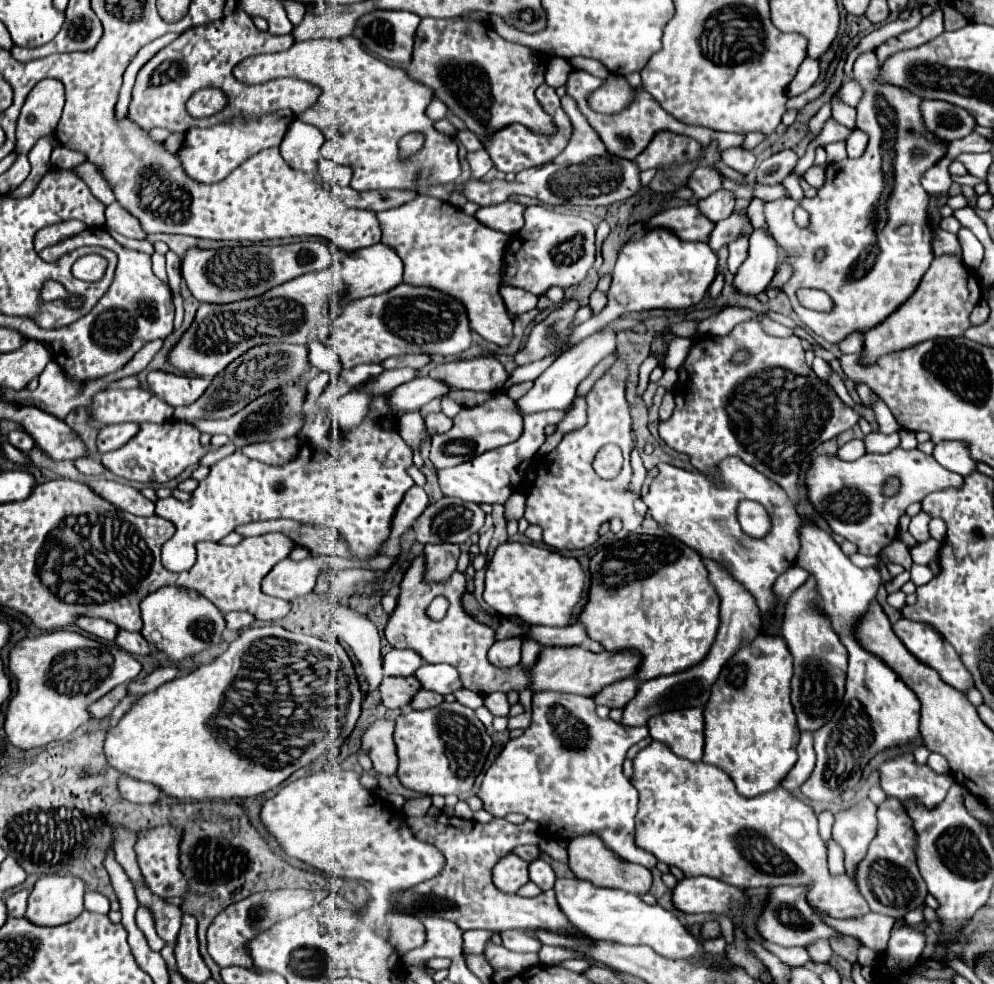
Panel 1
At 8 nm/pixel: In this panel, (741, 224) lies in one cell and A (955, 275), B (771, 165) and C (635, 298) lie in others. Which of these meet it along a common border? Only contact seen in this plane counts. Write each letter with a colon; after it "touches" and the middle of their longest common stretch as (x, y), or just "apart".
A: apart
B: apart
C: touches (710, 247)

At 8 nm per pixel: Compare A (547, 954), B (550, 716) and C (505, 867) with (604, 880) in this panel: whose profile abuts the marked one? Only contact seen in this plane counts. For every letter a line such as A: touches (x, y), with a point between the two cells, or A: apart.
A: apart
B: touches (611, 849)
C: apart

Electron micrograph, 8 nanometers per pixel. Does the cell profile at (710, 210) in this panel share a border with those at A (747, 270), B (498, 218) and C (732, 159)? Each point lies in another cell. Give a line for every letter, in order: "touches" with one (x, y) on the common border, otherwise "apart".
A: apart
B: apart
C: apart

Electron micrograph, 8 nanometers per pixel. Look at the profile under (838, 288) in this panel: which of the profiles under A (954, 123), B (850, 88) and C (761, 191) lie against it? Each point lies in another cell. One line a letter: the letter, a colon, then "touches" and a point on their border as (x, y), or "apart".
A: touches (923, 119)
B: touches (863, 89)
C: touches (777, 199)

